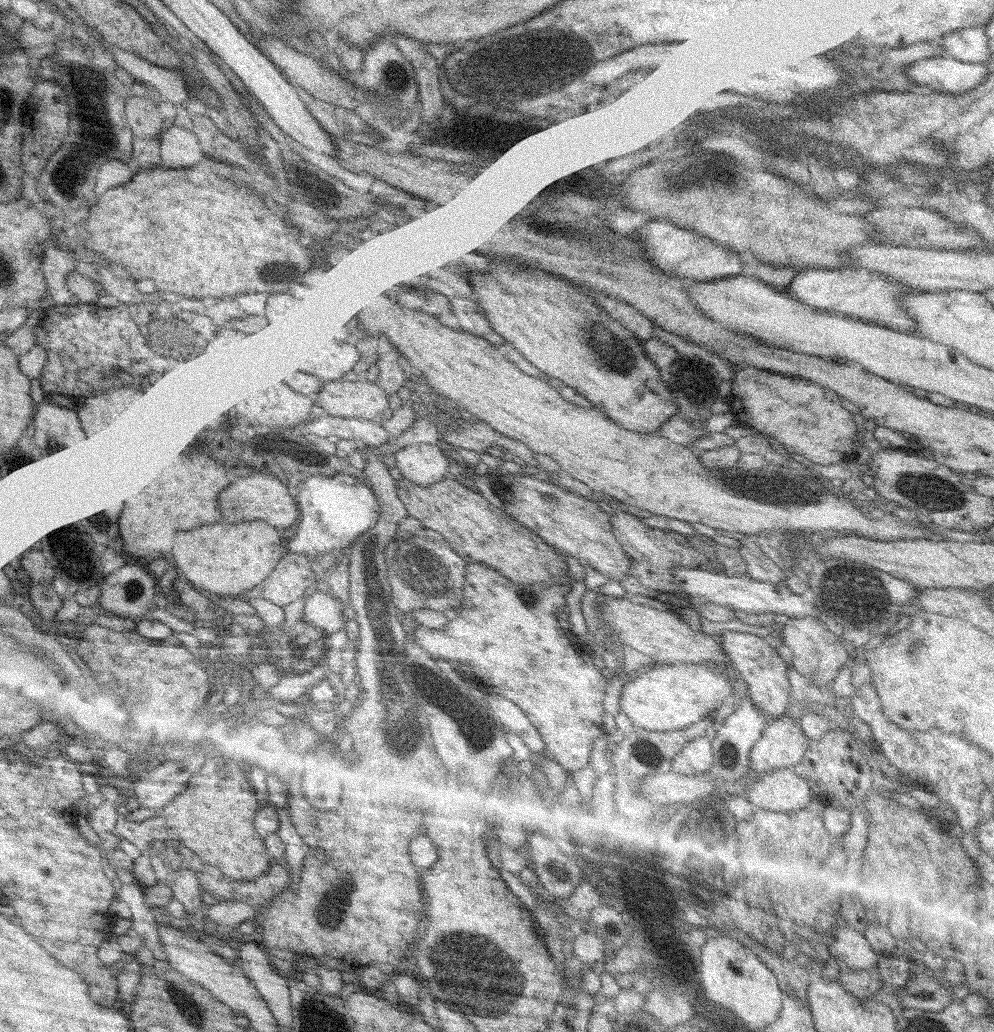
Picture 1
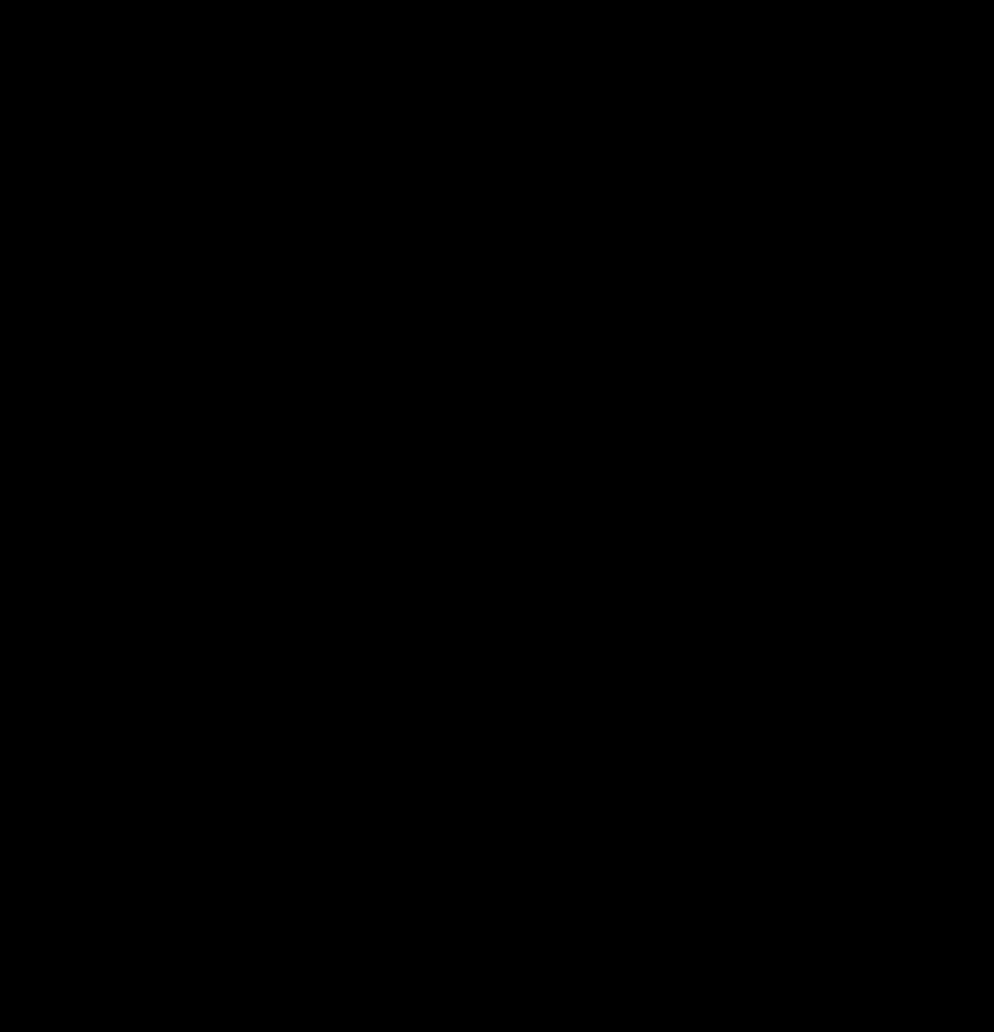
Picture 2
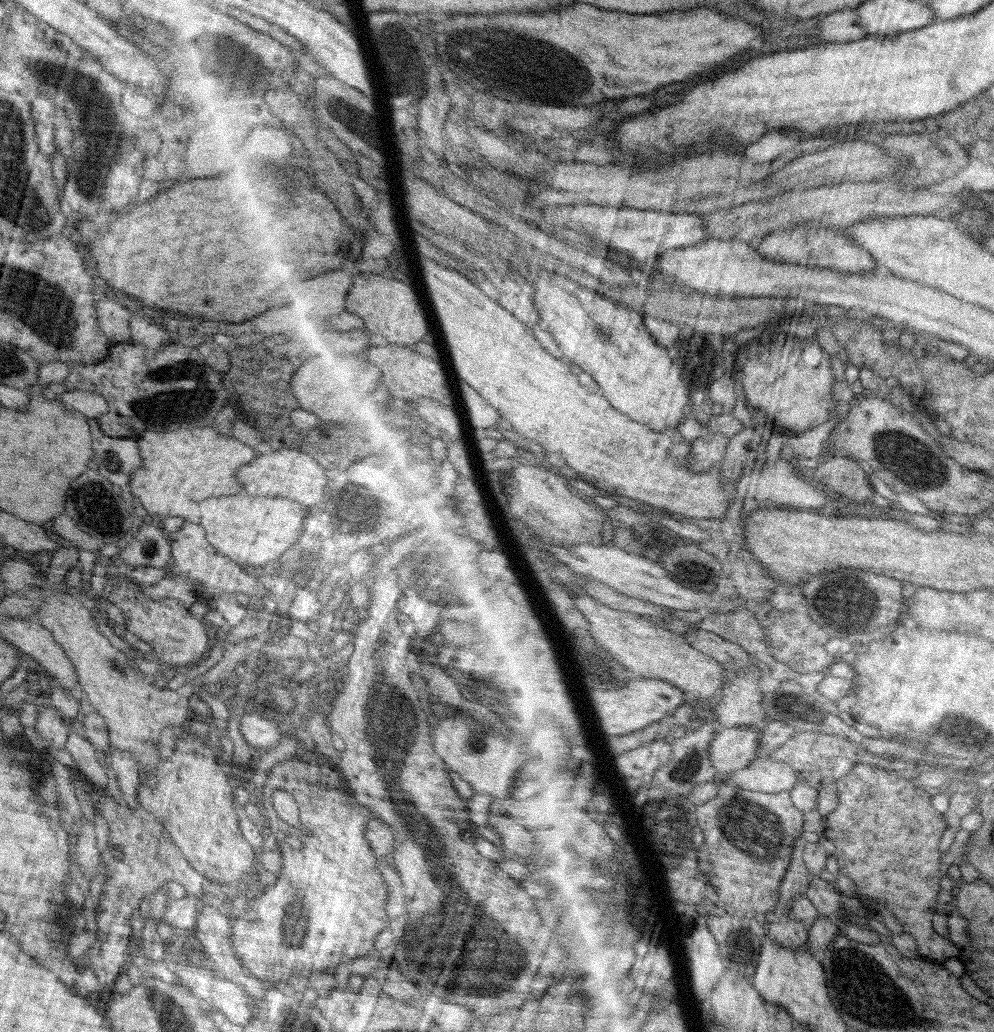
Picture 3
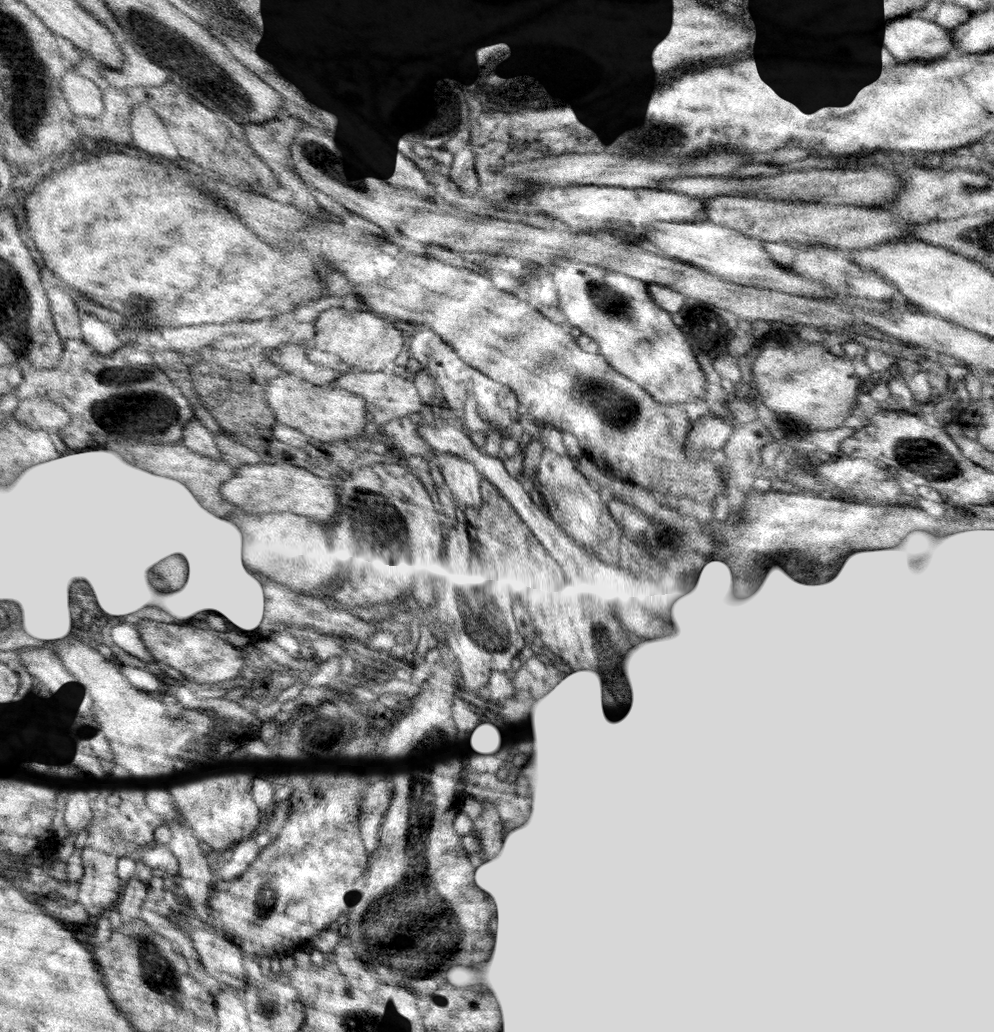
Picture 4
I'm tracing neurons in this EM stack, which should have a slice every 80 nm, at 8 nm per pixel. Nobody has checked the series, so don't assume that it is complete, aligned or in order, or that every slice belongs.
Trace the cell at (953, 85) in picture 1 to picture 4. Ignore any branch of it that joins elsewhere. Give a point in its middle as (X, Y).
(909, 37)

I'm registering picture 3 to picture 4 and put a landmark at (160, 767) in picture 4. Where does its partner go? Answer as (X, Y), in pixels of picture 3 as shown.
(154, 759)

